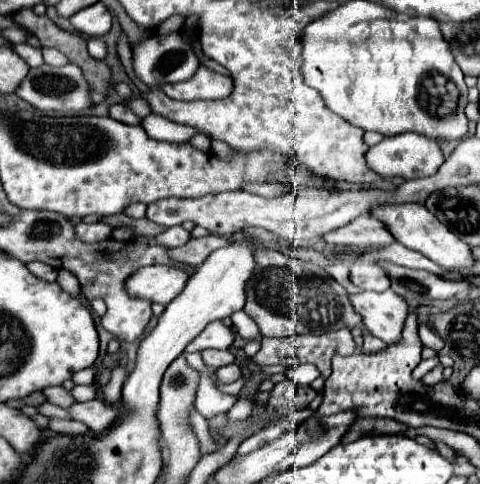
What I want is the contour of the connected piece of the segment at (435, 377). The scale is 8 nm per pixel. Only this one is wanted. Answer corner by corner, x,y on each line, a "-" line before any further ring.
438,364
436,368
432,368
424,378
422,378
424,384
428,386
434,386
434,384
440,384
440,382
448,382
444,376
442,376
442,364

